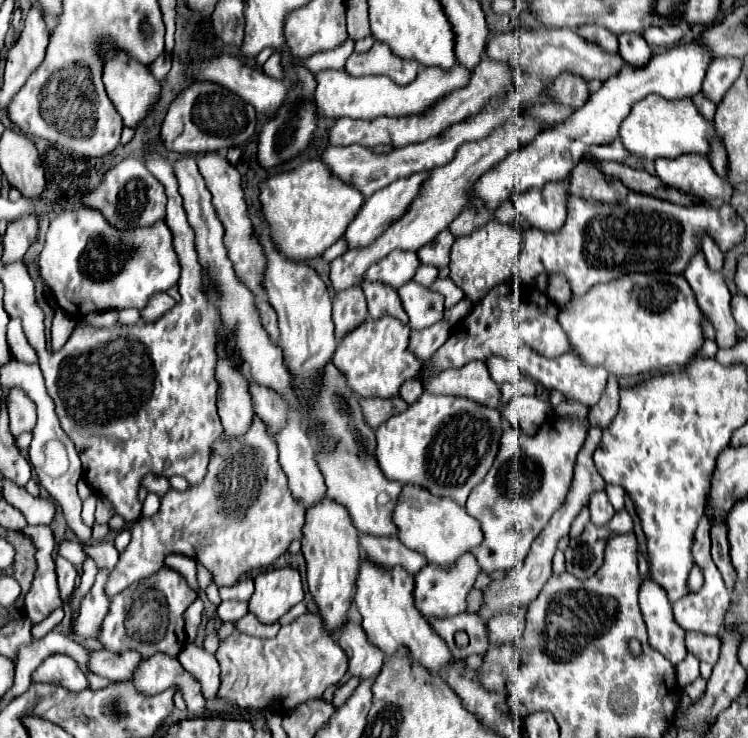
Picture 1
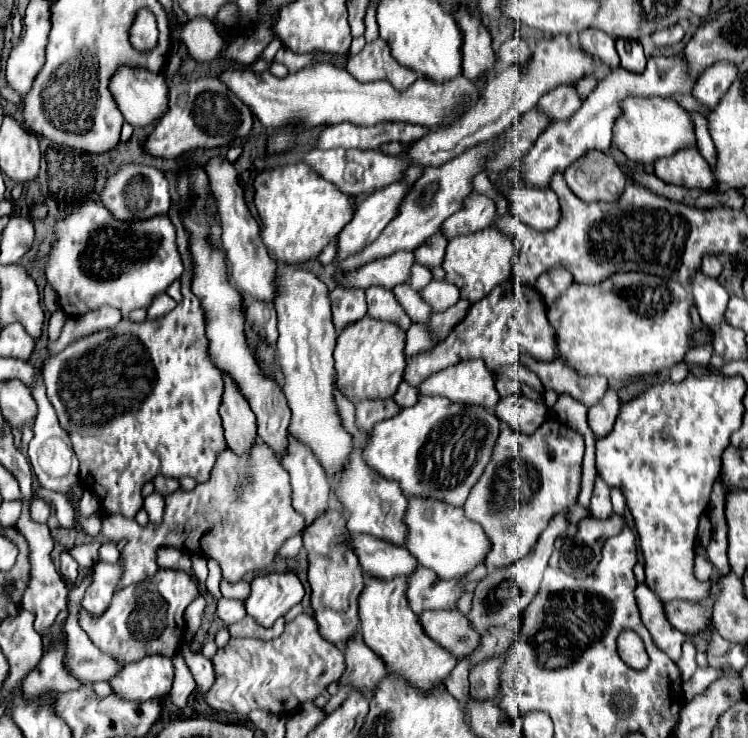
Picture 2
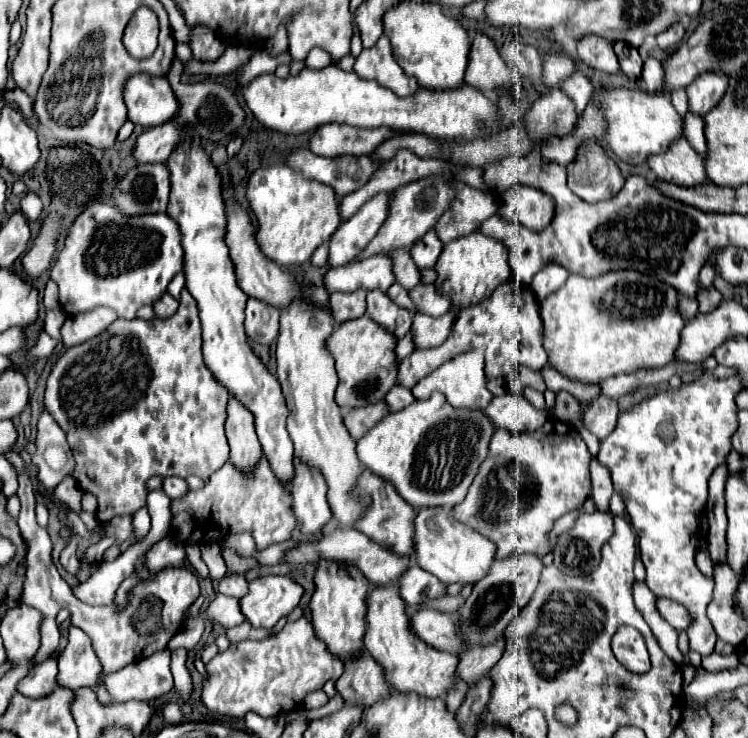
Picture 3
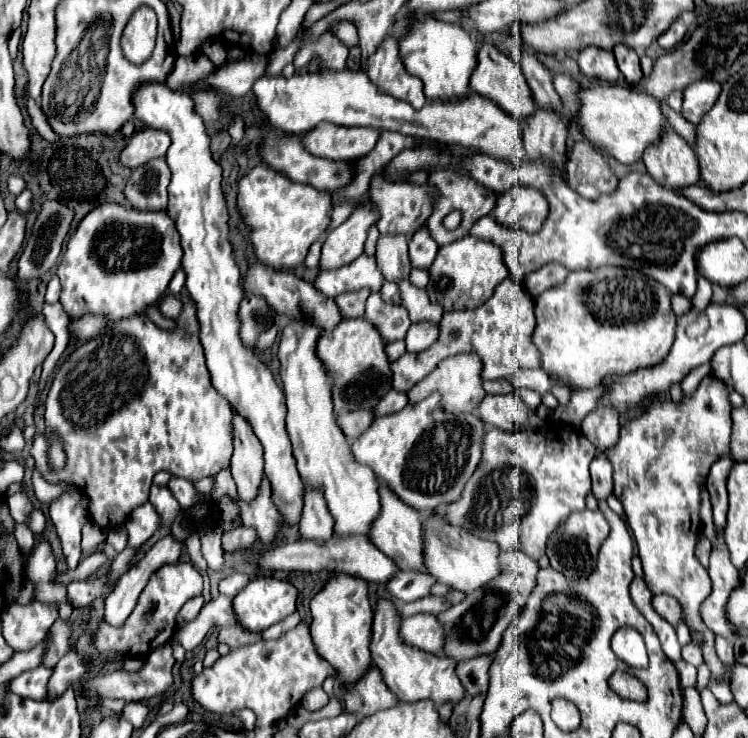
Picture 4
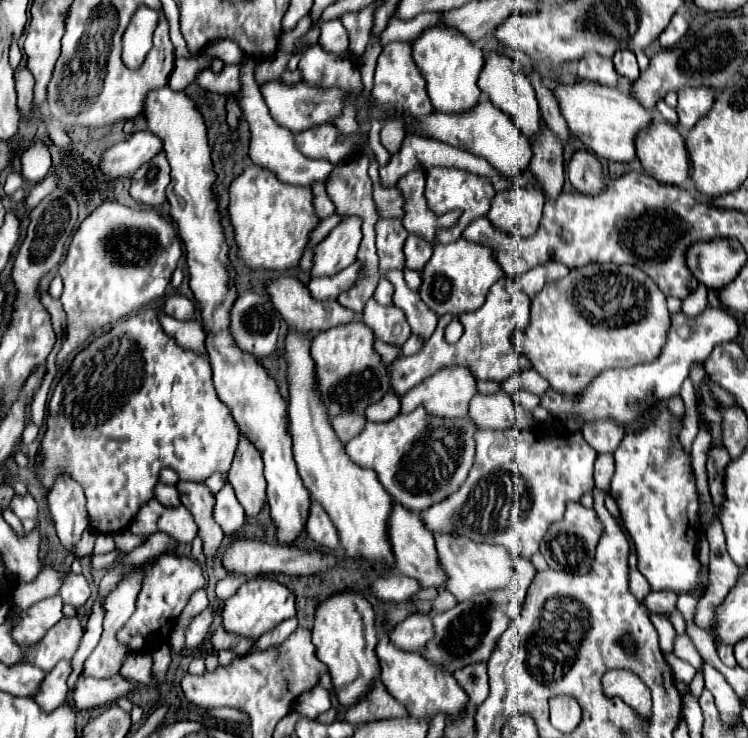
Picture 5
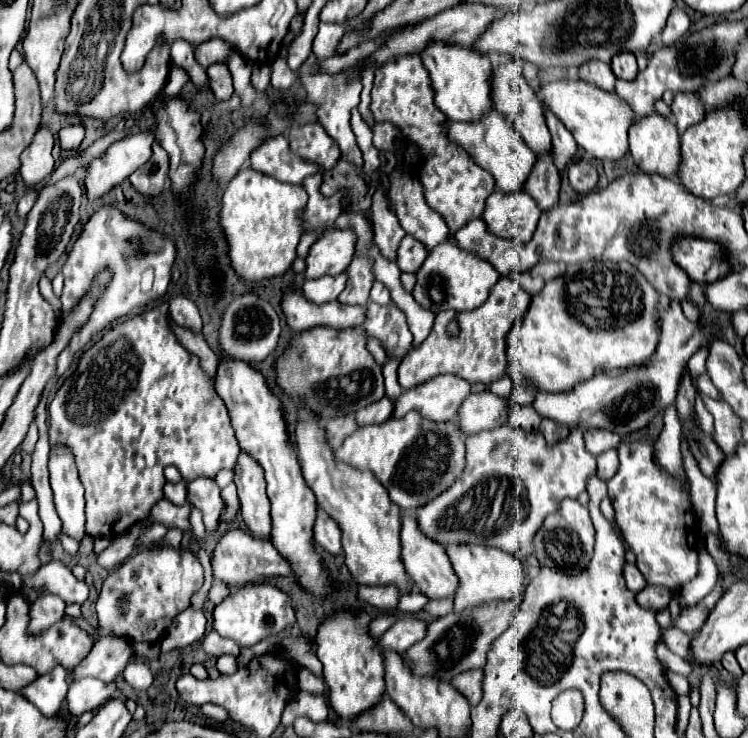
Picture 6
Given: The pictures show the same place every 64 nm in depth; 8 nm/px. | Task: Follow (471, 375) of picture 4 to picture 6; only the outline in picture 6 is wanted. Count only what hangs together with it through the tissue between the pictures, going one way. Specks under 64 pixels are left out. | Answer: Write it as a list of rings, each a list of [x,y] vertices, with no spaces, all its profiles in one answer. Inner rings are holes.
[[[440,374],[412,390],[404,390],[396,398],[396,416],[402,418],[410,410],[418,410],[424,418],[434,422],[448,422],[458,418],[458,410],[470,394],[470,382],[456,378],[456,374]]]

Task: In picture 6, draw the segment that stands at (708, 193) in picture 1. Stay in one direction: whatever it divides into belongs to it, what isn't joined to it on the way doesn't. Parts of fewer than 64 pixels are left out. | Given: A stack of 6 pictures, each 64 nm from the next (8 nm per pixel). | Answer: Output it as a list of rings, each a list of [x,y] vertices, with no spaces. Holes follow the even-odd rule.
[[[652,114],[640,118],[630,130],[630,154],[644,174],[674,178],[680,170],[680,134],[676,124]]]

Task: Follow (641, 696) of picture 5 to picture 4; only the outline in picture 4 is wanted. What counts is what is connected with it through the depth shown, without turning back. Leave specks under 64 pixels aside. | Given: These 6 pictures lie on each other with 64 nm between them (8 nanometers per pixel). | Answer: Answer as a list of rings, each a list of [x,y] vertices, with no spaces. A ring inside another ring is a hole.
[[[614,672],[614,676],[610,678],[610,686],[628,700],[644,700],[646,698],[646,688],[634,676],[630,676],[626,672]]]

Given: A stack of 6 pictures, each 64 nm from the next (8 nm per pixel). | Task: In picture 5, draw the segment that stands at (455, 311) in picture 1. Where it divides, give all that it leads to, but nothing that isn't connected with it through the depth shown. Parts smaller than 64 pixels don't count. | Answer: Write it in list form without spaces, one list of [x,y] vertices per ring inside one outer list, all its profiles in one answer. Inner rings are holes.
[[[412,334],[412,336],[406,340],[406,344],[401,347],[400,357],[415,354],[422,348],[423,343],[424,341],[421,338],[416,336],[416,334]]]

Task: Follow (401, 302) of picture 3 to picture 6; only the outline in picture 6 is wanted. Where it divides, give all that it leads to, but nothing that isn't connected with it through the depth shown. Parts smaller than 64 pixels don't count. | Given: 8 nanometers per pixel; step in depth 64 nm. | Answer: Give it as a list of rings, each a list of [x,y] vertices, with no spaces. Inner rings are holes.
[[[374,282],[370,300],[376,302],[376,304],[384,304],[386,306],[386,304],[390,304],[390,290],[382,282]]]

